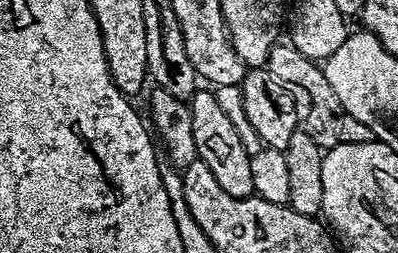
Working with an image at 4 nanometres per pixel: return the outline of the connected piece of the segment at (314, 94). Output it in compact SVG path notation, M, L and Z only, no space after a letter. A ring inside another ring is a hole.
M279 43L272 47L265 68L270 69L276 79L280 79L300 94L305 105L298 115L301 132L312 135L312 143L319 145L323 151L334 149L340 143L338 136L344 114L340 99L336 99L336 91L332 91L328 83L325 68L320 67L317 60L305 57L296 46L289 43ZM306 105L310 109L306 109Z

